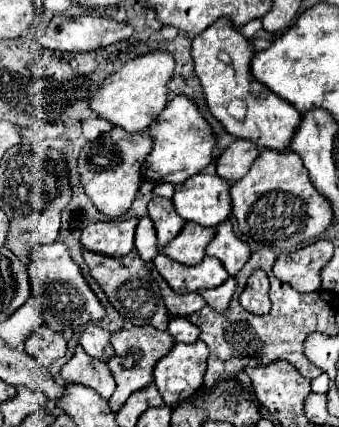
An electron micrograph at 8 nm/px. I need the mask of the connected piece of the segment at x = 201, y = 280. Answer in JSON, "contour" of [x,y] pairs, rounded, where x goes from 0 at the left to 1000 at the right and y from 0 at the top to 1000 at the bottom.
{"contour":[[[463,593],[451,616],[457,616],[457,630],[504,667],[516,686],[563,686],[605,672],[628,677],[664,663],[676,649],[670,635],[658,630],[658,616],[634,602],[605,602],[599,616],[575,625],[552,625],[481,593]]]}

